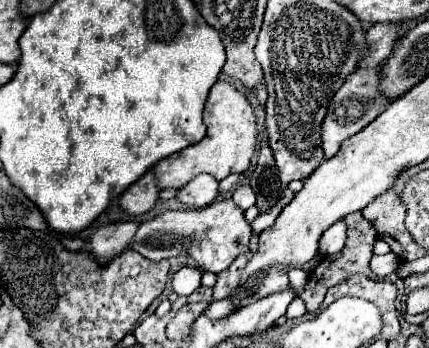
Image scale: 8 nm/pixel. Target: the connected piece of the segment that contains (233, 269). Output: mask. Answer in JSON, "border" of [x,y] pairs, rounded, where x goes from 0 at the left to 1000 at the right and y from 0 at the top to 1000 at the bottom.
{"border":[[[564,727],[531,773],[522,773],[517,784],[508,784],[508,807],[503,807],[503,819],[499,819],[499,865],[522,859],[522,853],[531,853],[536,842],[545,842],[545,830],[555,825],[564,773],[573,767],[573,750],[578,750],[578,733]]]}

